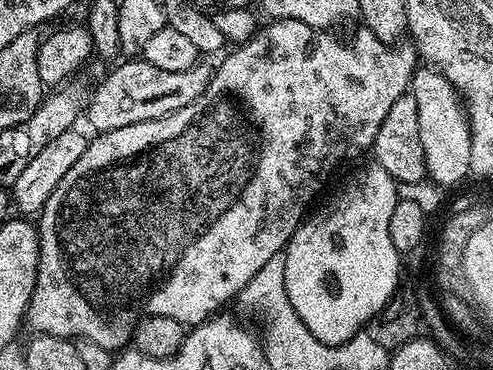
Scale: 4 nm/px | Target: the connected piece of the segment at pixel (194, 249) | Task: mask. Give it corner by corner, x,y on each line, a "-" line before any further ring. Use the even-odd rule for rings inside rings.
276,19
268,22
268,27
260,26
255,34
246,43
240,43
234,48
232,55
224,54
222,56
223,64
214,68
214,75
209,81
208,87
192,104
186,105
184,108
177,109
176,112
169,113
168,116
161,117
157,120
141,121
140,124
128,125
125,128
113,129
96,134
94,138
88,142
85,153
81,153
81,161
77,161
73,165
73,169
69,169
69,173
65,173
65,177
61,177
61,185
57,185
57,189
53,189
53,197
49,197
49,201
45,201
43,210
37,216
37,230
39,233
39,264
37,265
37,281
33,289
33,297
27,306
27,314
25,316
26,326
32,327
32,332
40,335
52,335
53,337
61,337
72,341
80,341
84,339
87,343
92,343
95,347
100,347
103,351
111,351
110,353
119,353
124,350
132,342
135,333
135,324
140,319
149,315
160,315
161,317
173,317
173,321
184,325
198,325
213,315
220,314
224,310
223,307
230,299
234,300
239,292
245,289
245,285
249,285
249,281
253,281
253,276
257,273
257,269
261,269
261,265
265,265
265,261
269,261
269,257
280,254
286,248
287,242
293,237
293,233
299,228
305,216
308,214
311,202
319,195
319,190
323,187
323,179
327,179
335,170
338,169
339,163
346,161
350,155
355,155
358,151
374,148
375,138
381,129
381,125
391,116
393,105
397,105
397,101
404,98
408,94
411,86
411,78
415,75
417,66
417,52
410,42
399,41
394,45
382,43
371,31
359,29
352,43
346,43
343,39
338,39
338,34
332,33
327,29
316,29
305,25
296,19

